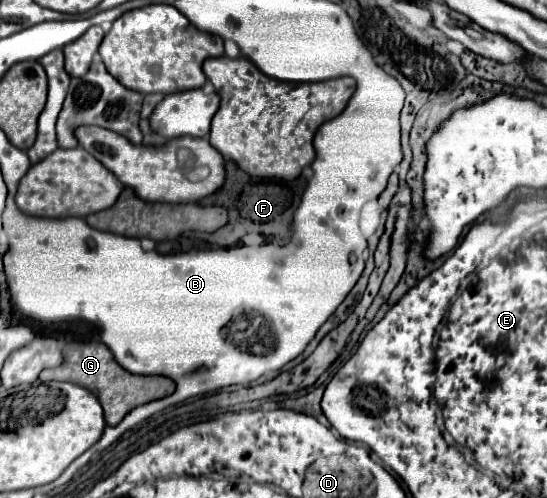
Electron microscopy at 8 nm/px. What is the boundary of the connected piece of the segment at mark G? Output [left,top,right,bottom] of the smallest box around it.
[40,343,174,425]

